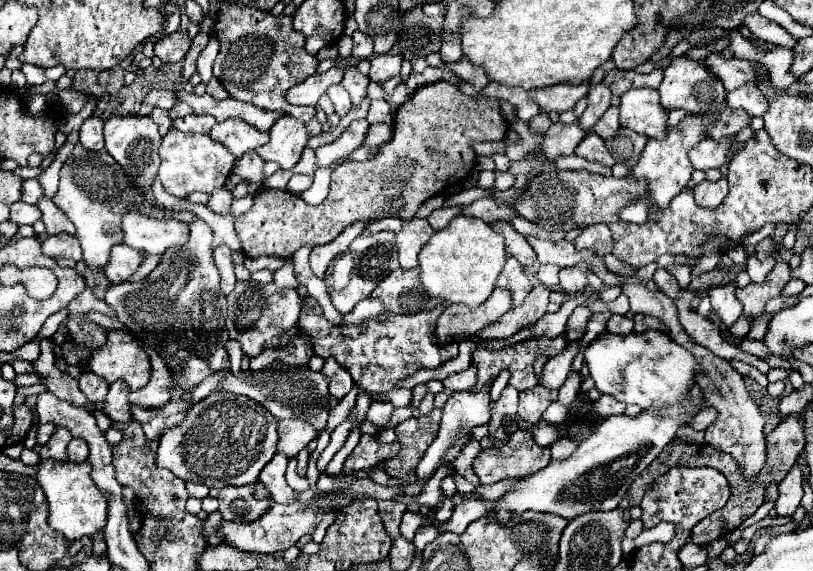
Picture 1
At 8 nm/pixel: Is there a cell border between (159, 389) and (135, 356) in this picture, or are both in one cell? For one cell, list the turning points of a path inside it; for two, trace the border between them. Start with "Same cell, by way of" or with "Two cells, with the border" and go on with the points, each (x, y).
Two cells, with the border (131, 393), (146, 386), (146, 384), (149, 382), (151, 374), (150, 359), (148, 358), (146, 351), (139, 345), (139, 341)

